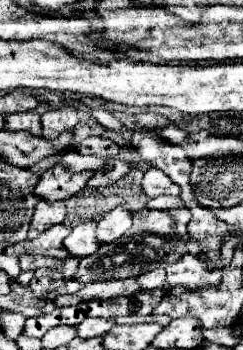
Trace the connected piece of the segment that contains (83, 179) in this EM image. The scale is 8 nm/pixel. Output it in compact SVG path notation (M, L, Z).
M58 164L42 174L34 192L48 202L66 200L70 196L76 196L86 186L88 178L92 178L92 174L94 174L92 170L84 170L76 174L76 172L70 172L66 166Z

